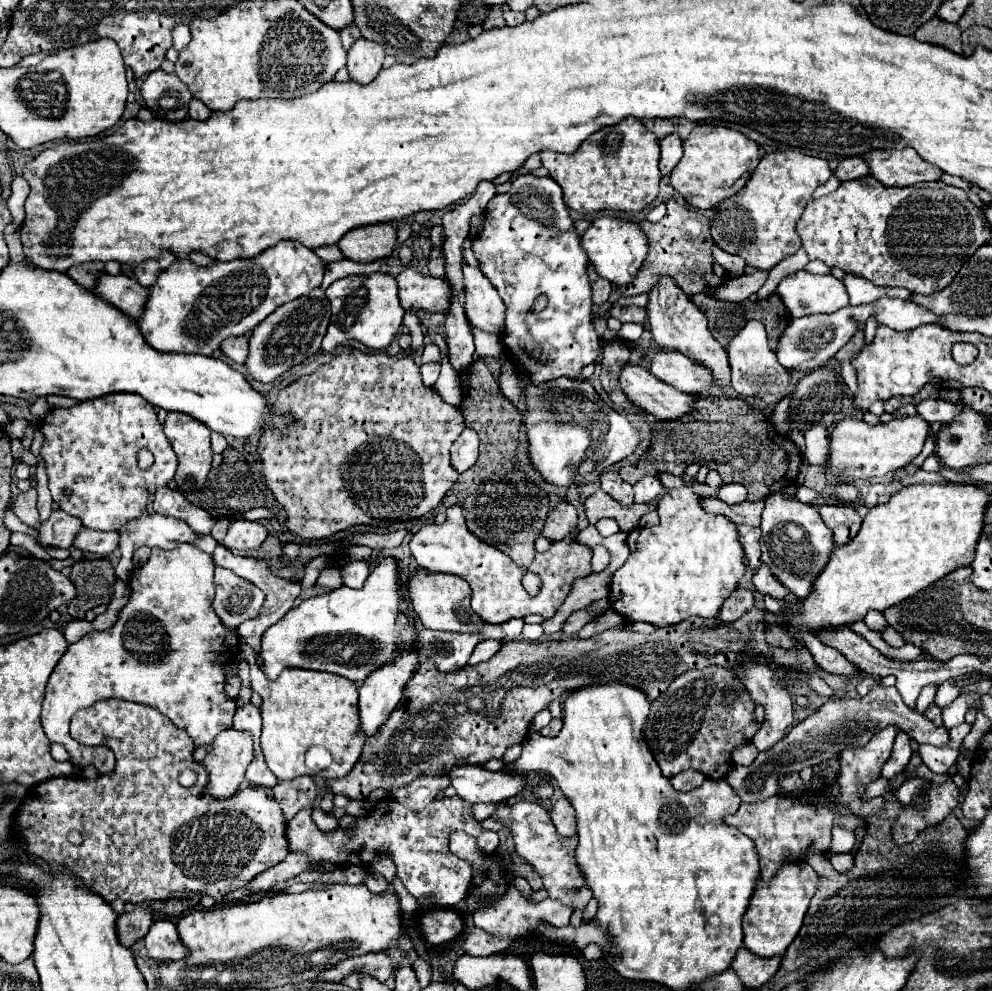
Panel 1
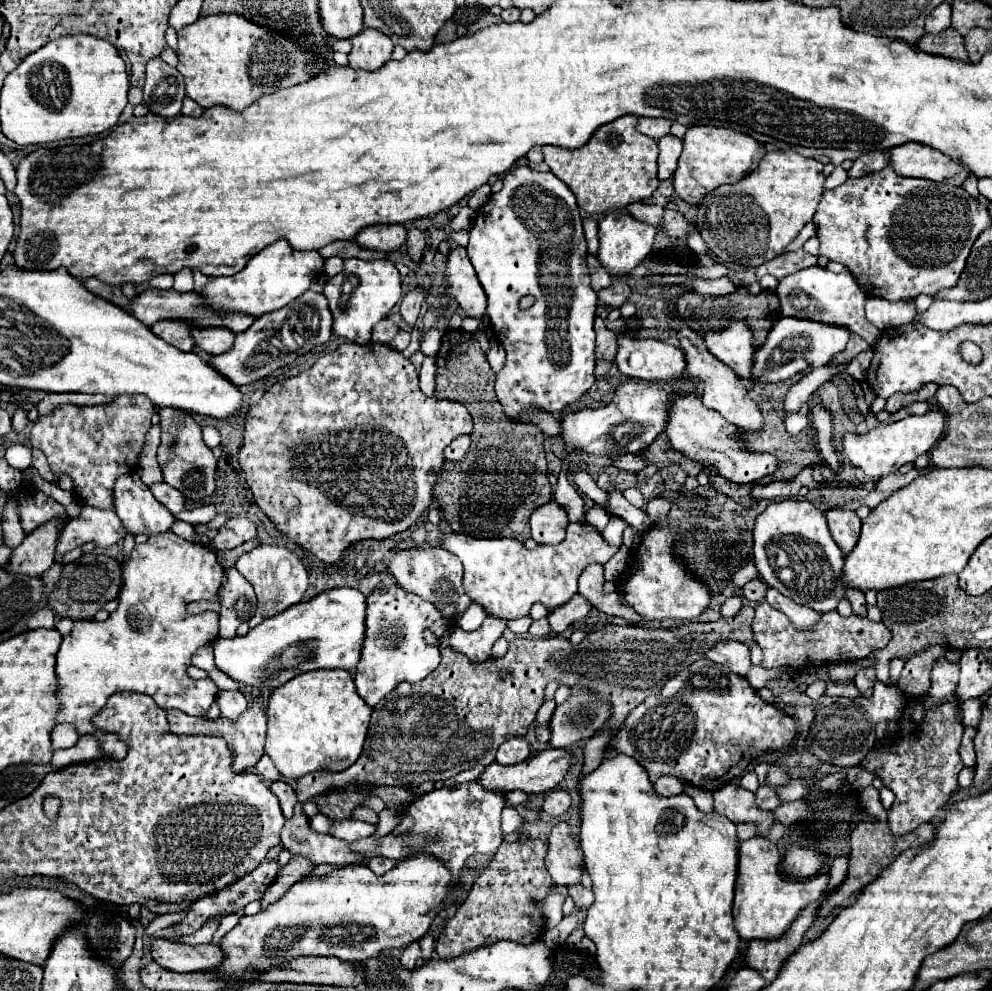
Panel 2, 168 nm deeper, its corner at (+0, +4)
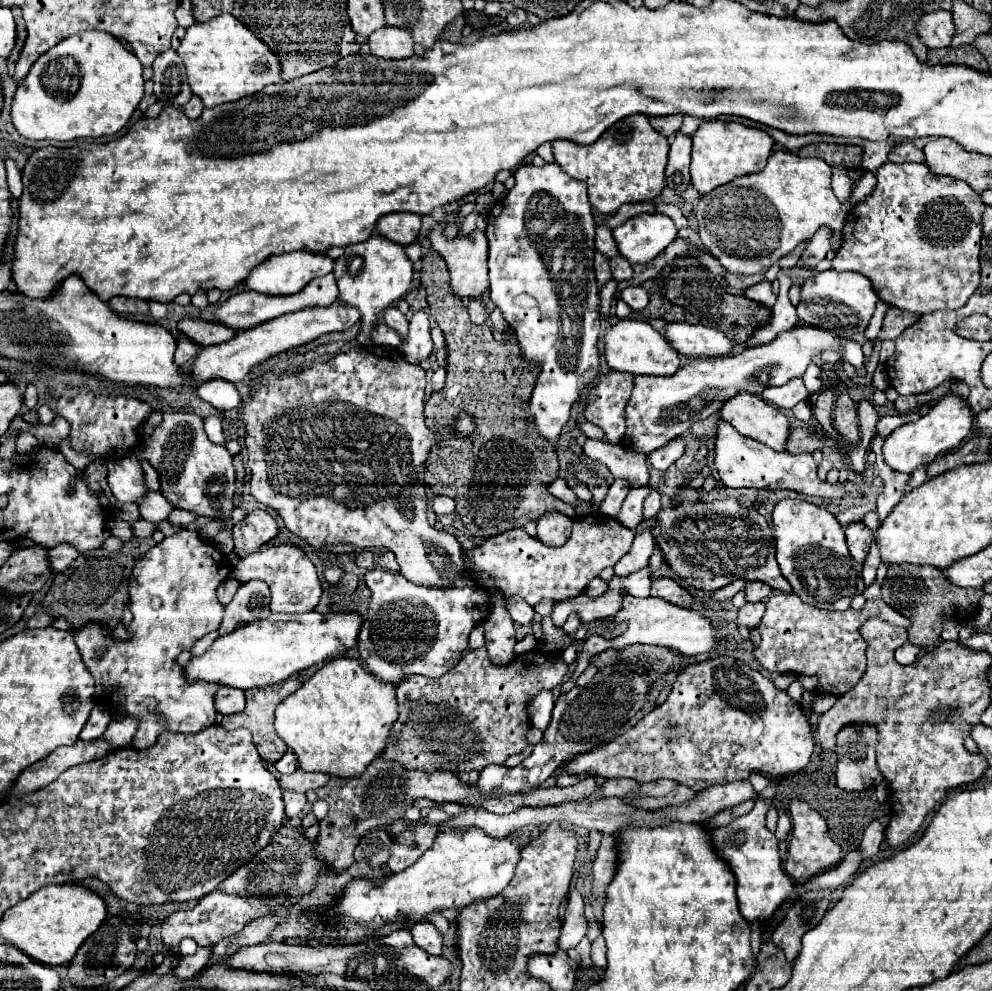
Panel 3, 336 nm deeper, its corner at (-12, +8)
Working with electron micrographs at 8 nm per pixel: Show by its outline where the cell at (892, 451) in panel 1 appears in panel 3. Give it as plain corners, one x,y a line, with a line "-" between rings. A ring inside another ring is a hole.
948,394
926,416
922,416
920,420
896,428
884,440
882,452
884,452
886,462
894,470
904,472
904,474
912,474
918,466
926,466
926,464
934,462
938,454
946,454
946,452
956,450
966,438
970,438
974,434
974,430
976,430
974,412
966,404
966,400
962,400
960,396

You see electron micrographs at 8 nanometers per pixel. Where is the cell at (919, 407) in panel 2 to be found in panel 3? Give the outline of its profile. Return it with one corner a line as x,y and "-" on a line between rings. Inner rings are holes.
908,412
908,414
898,414
898,416
884,416
876,424
876,436
888,438
898,426
902,426
906,422
914,422
916,418
918,418
918,412

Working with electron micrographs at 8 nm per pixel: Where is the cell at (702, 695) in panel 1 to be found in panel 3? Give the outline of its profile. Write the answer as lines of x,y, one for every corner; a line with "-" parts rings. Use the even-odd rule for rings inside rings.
716,656
712,660
684,668
674,684
672,694
662,706
648,712
636,726
618,736
614,742
574,756
566,764
566,772
592,772
602,778
632,778
636,782
668,778
692,788
694,792
702,792
714,784
748,780
752,772
760,772
770,778
800,772
810,762
812,752
814,736
800,704
794,702
784,690
778,690
772,680
746,666
744,662
732,656

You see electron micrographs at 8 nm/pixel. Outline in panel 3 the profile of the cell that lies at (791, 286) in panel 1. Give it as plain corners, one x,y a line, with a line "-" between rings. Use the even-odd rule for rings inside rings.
824,270
814,274
802,286
802,302
798,306
798,318
810,326
836,332
842,338
850,338
856,332
864,332
874,314
878,296
870,280
856,272
836,272

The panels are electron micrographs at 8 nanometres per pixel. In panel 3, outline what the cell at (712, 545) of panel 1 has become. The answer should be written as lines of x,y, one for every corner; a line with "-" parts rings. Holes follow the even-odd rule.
654,578
652,588
650,588
650,596
658,596
658,598
662,598
666,602
672,602
672,604
684,606
684,608
694,604
692,596
670,578

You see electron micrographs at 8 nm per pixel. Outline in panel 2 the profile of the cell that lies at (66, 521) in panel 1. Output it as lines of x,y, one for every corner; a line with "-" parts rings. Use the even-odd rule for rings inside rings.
56,518
54,522
48,520
48,524
42,524
36,528
36,532
26,534
20,546
14,548
8,570
16,574
26,576
40,576
54,564
56,554
56,540
60,538
64,522

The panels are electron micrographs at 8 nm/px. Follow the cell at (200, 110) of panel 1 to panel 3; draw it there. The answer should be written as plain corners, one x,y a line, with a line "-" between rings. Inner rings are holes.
192,96
188,100
188,104
182,106
182,110
184,110
184,114
188,118
198,118
202,114
202,110
204,110
204,104
202,104
202,100
198,100
198,96

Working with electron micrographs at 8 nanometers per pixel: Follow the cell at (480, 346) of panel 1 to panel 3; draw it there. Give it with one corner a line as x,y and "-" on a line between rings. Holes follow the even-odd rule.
422,310
414,312
414,316
410,320
408,340
398,350
404,356
404,360
408,360
412,364
420,364
426,358
430,358
434,346
432,346
432,338
430,338
428,316

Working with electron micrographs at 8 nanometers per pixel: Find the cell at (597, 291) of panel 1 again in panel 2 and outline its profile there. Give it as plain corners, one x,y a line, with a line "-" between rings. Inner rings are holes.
588,256
588,268
590,268
590,276
592,276
592,290
598,292
600,288
606,288
608,284
612,284
612,276
604,270
604,266
598,262
596,256

